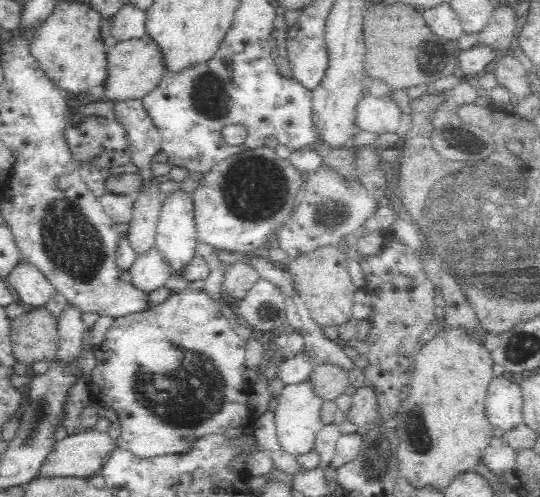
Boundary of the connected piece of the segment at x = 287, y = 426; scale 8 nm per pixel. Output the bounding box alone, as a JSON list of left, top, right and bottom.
[274,382,323,456]

